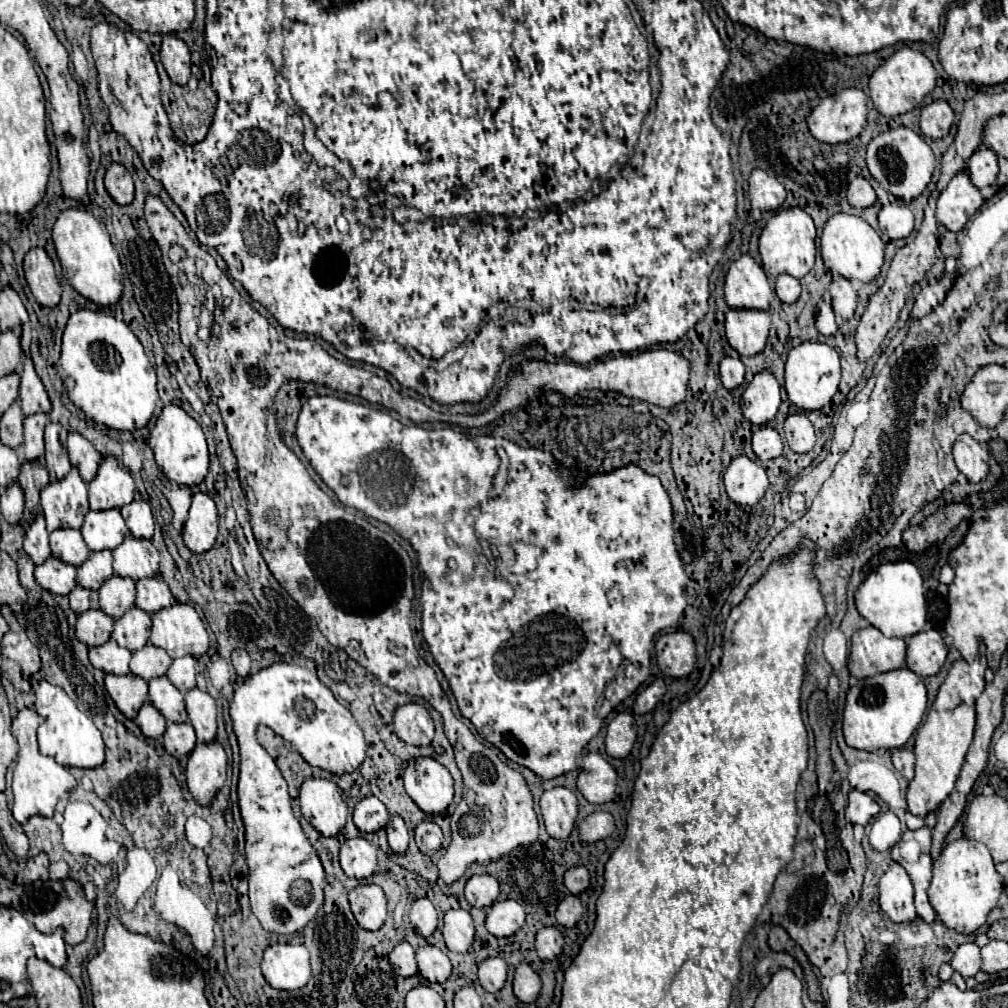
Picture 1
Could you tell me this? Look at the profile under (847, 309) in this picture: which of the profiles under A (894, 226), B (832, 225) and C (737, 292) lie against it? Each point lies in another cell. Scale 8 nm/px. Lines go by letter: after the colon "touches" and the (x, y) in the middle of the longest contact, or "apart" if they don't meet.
A: apart
B: touches (843, 277)
C: apart

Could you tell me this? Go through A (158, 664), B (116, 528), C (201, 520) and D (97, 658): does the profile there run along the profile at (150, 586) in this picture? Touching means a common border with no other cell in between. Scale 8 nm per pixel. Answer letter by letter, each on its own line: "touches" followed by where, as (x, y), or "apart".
A: apart
B: apart
C: apart
D: apart

